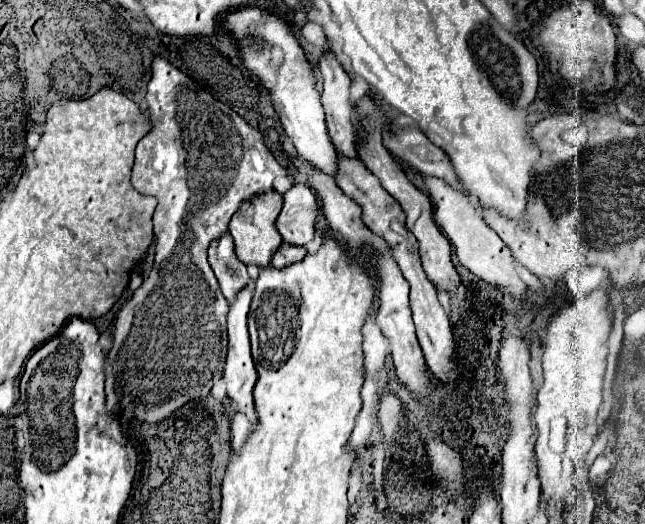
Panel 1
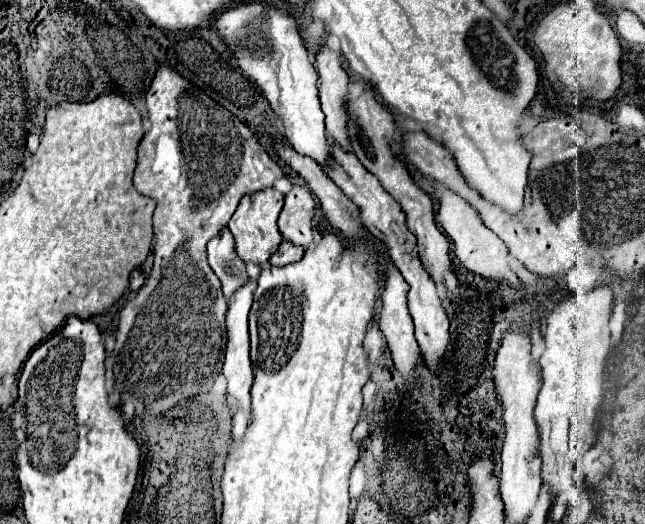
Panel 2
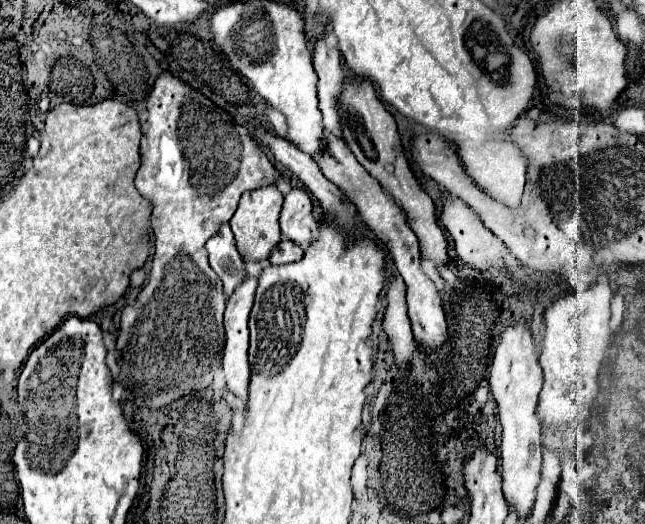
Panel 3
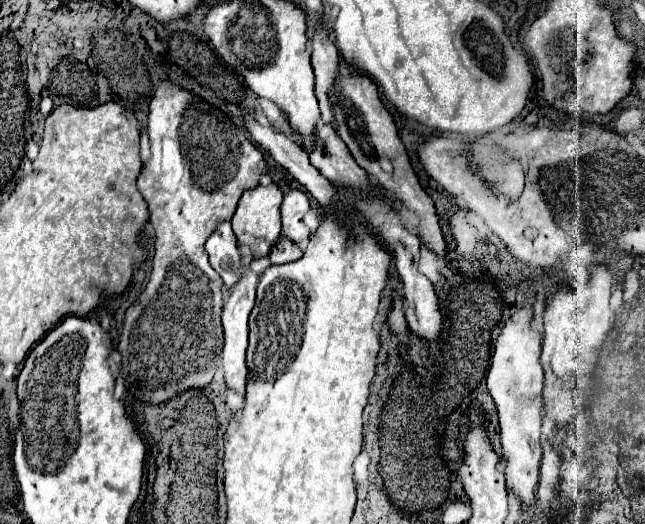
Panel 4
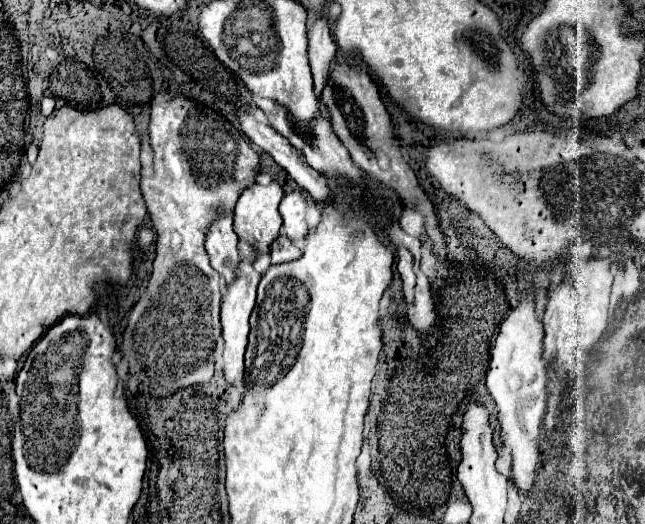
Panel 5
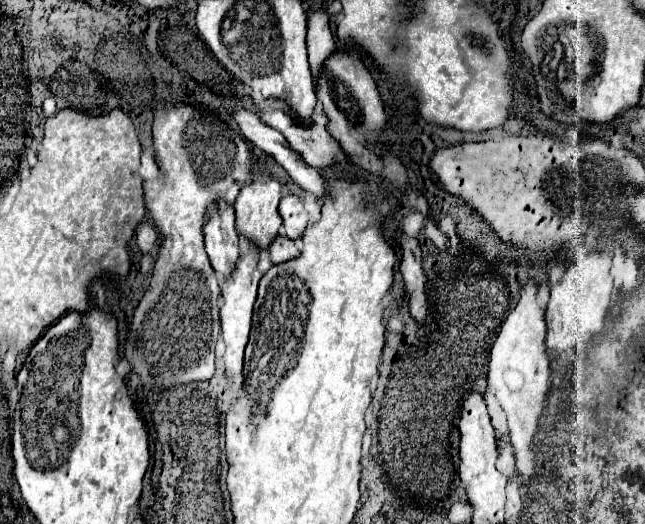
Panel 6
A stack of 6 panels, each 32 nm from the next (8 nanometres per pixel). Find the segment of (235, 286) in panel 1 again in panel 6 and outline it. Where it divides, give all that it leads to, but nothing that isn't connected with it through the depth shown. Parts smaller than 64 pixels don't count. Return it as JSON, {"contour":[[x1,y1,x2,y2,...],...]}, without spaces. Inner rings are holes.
{"contour":[[218,204,210,208,210,220,204,226,206,236,206,252,210,256,212,268,224,276,230,278,238,254,238,232,234,230,234,208,226,204]]}

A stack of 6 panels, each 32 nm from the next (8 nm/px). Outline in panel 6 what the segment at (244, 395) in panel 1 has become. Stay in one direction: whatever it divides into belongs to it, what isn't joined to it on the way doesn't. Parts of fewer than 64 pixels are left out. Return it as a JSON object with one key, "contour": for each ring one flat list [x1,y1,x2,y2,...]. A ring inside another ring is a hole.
{"contour":[[250,244,250,252,246,256,240,256,232,278,226,280,222,286,222,308,220,308,220,320,222,320,222,338,226,342,226,352,224,352,224,362,226,362,226,376,234,378,242,374,242,364,244,364,244,348,248,342,250,334,250,318,252,318,252,308,256,302,256,288,262,278,262,274,256,270,258,264,258,248]]}

